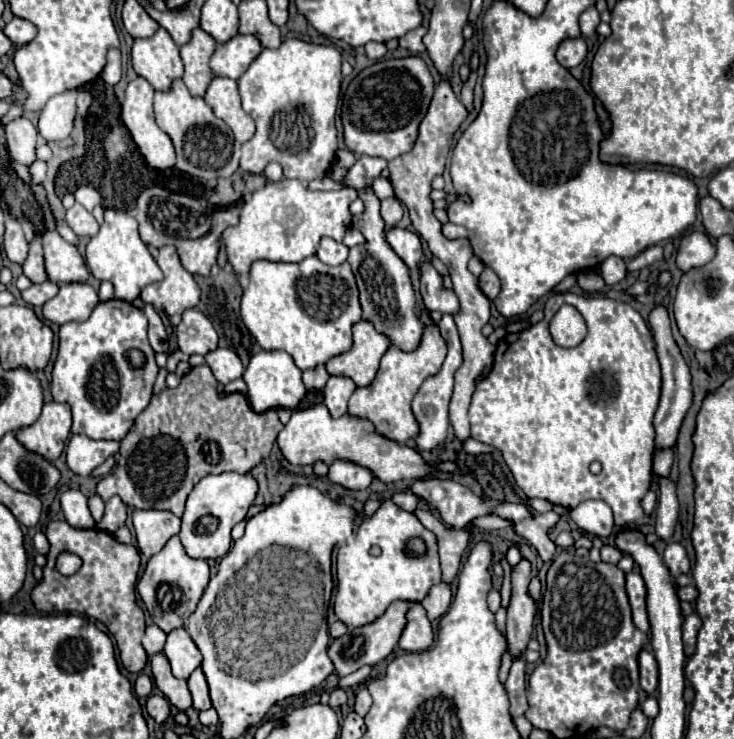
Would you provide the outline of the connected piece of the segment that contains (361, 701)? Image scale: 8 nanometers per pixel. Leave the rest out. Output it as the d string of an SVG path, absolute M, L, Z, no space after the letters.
M362 688L358 694L356 694L356 704L354 704L354 710L360 714L360 716L366 716L366 712L370 710L372 706L372 697L370 692L366 688Z

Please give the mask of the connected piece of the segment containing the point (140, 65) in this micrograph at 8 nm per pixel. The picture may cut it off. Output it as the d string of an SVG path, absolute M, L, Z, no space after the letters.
M158 28L150 38L136 38L132 46L132 66L138 76L146 78L156 90L170 90L174 78L184 74L178 46L166 32Z

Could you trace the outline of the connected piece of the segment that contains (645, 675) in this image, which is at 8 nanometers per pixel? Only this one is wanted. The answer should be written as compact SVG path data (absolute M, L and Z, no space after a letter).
M642 650L638 656L640 664L640 686L646 694L654 694L658 688L658 664L652 652Z

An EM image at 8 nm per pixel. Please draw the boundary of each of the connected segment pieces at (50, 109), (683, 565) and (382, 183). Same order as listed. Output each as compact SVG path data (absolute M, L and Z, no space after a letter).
M66 90L46 102L38 122L38 132L46 140L64 140L70 136L76 116L76 96L78 90Z
M670 542L666 546L662 560L664 560L672 578L676 578L680 574L688 574L688 570L690 570L690 560L686 556L686 550L678 542Z
M378 178L378 180L374 180L372 190L374 190L374 194L376 194L380 200L384 200L384 198L394 198L392 184L390 184L386 178Z

